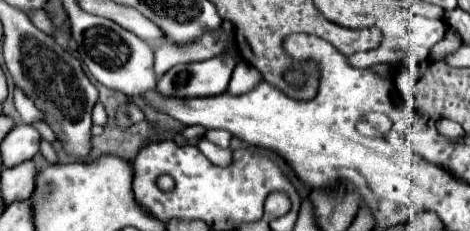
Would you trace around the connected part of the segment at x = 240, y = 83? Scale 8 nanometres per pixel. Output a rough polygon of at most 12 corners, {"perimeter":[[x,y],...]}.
{"perimeter":[[246,61],[232,73],[226,93],[250,91],[262,75]]}

